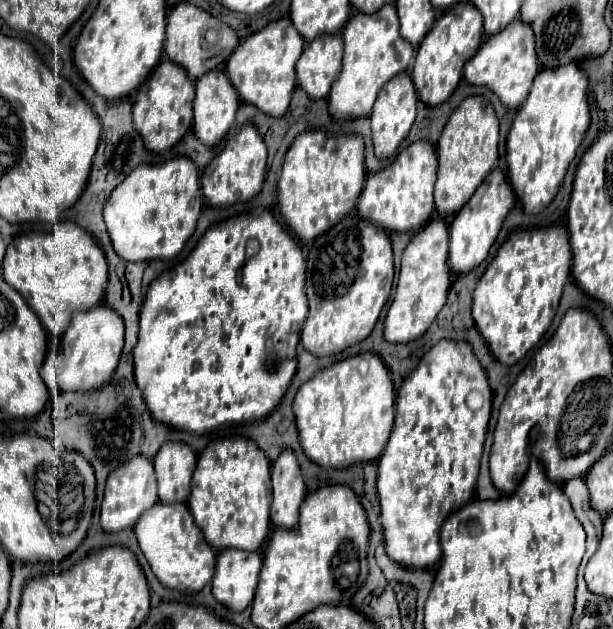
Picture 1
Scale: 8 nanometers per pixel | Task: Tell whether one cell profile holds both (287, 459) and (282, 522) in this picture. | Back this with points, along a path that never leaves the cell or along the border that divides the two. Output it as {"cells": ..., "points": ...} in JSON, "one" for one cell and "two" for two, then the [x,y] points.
{"cells":"one","points":[[288,512]]}

